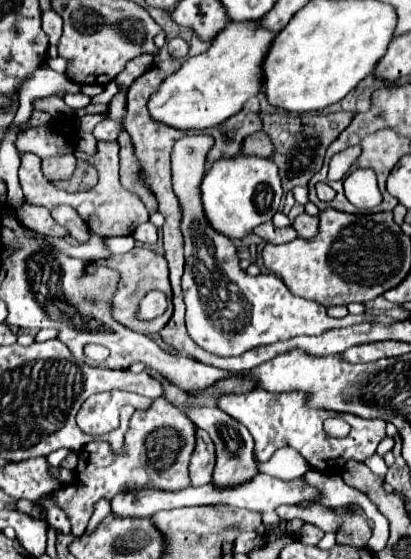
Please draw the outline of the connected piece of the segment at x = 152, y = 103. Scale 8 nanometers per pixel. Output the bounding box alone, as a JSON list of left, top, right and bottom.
[148,23,272,131]

